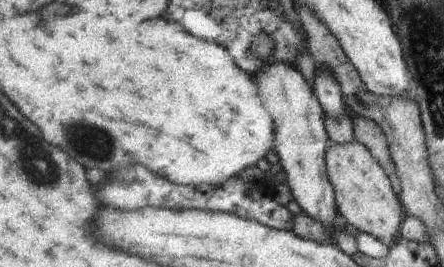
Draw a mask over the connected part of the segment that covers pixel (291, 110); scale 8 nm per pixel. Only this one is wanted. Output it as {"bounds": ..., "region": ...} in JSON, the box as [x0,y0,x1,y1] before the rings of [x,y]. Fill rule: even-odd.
{"bounds":[254,65,334,225],"region":[[[268,65],[264,71],[254,75],[258,97],[264,105],[264,109],[272,115],[276,125],[276,143],[274,153],[280,159],[280,175],[288,181],[288,187],[294,195],[294,201],[302,207],[304,215],[312,217],[314,221],[320,221],[322,225],[332,225],[334,219],[334,191],[326,177],[326,145],[328,145],[328,133],[326,133],[326,121],[324,113],[320,109],[320,103],[316,101],[314,93],[310,93],[308,85],[304,83],[300,71],[294,71],[292,67],[284,65]]]}

